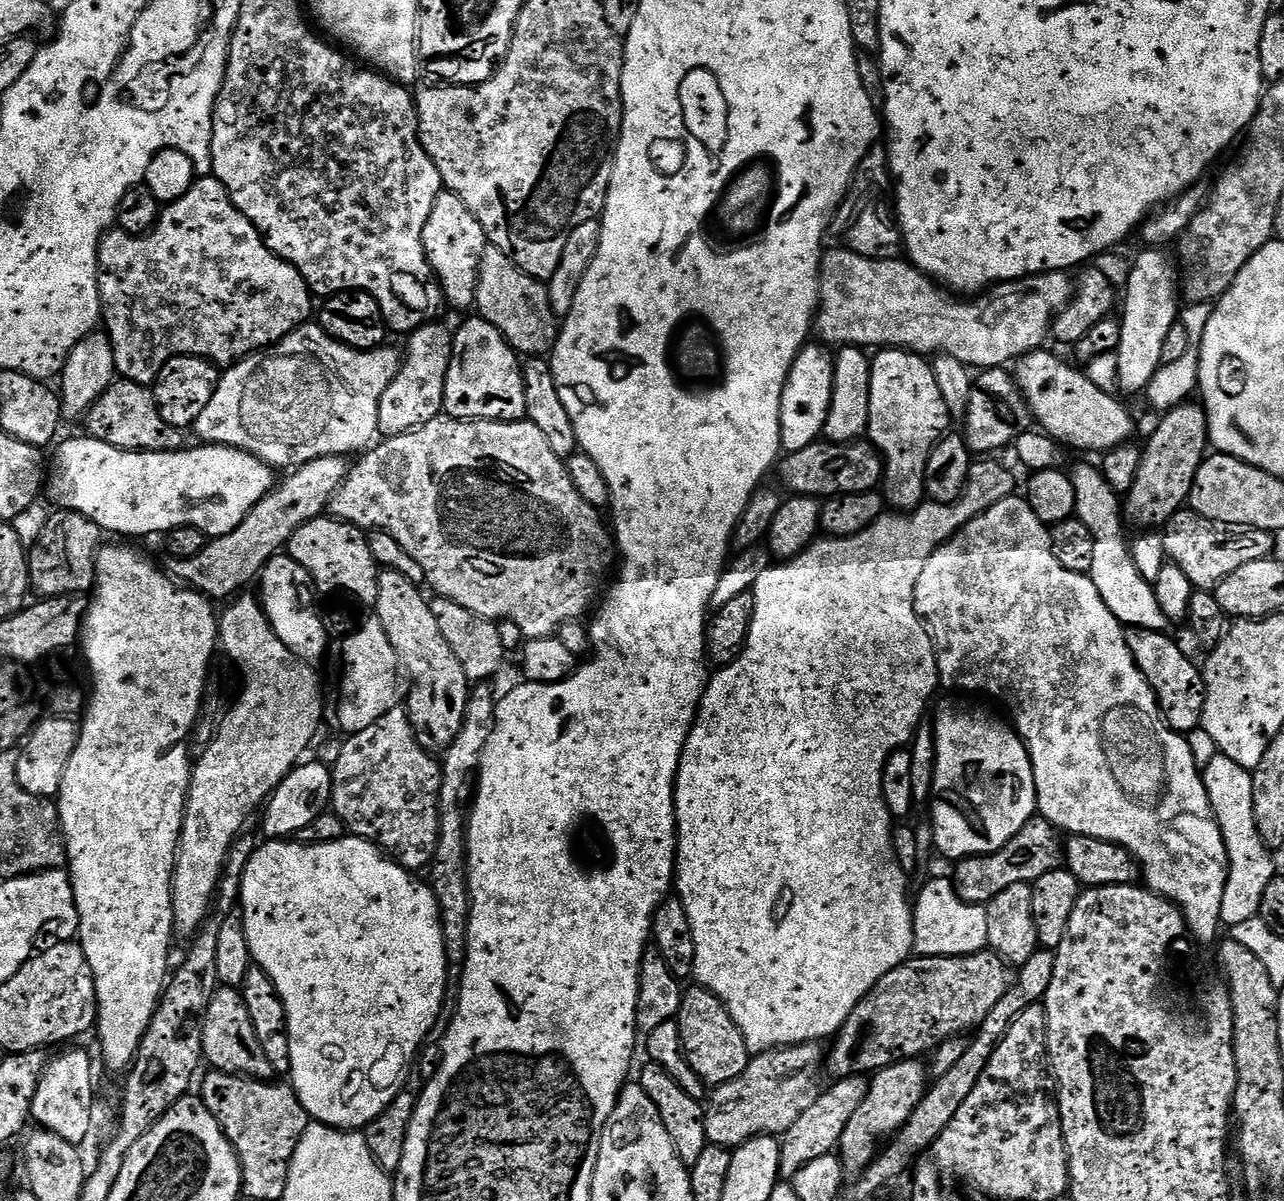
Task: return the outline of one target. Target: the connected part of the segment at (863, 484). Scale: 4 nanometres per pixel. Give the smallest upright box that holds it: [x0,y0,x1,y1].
[778,439,884,498]

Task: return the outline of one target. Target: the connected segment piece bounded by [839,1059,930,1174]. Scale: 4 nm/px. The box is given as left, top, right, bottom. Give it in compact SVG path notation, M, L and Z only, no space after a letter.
M919 1059L903 1060L892 1064L889 1068L880 1069L871 1077L866 1098L862 1106L858 1106L854 1118L850 1118L840 1139L839 1151L842 1153L845 1173L863 1172L874 1159L874 1152L871 1152L872 1143L882 1139L883 1136L895 1137L910 1118L910 1114L914 1114L930 1083L929 1069L925 1065L923 1068L920 1063Z

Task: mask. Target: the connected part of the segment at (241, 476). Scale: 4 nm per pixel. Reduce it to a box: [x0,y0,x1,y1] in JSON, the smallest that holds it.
[46,436,276,539]

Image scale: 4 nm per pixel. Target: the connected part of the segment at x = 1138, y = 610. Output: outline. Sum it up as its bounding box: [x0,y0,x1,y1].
[1070,464,1170,632]

